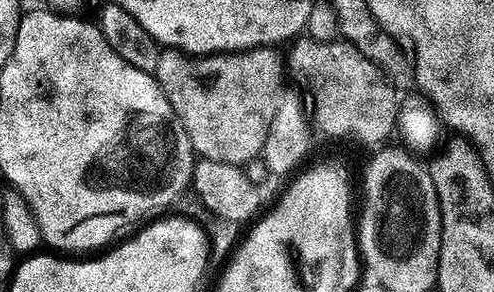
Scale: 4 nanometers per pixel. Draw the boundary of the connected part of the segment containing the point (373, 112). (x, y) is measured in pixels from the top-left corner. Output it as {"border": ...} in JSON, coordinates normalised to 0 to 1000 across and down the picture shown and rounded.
{"border":[[[605,123],[585,147],[583,240],[628,318],[626,387],[632,432],[660,473],[702,473],[733,500],[763,503],[789,455],[800,455],[810,349],[771,247],[711,144],[650,144]]]}

